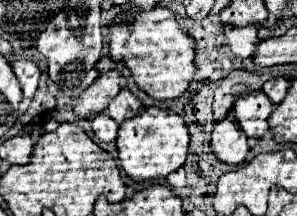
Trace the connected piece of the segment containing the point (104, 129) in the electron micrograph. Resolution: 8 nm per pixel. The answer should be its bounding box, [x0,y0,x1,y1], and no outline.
[92,114,118,142]

